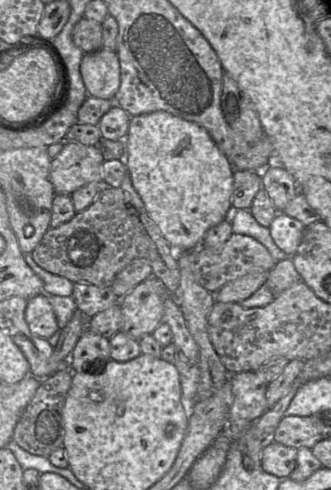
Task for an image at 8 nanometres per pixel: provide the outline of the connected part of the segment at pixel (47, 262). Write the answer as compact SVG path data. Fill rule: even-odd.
M102 186L94 202L84 211L57 228L49 228L31 253L34 261L44 270L63 276L73 283L92 284L101 288L109 288L116 276L134 259L149 260L149 240L137 228L125 202L122 189Z

